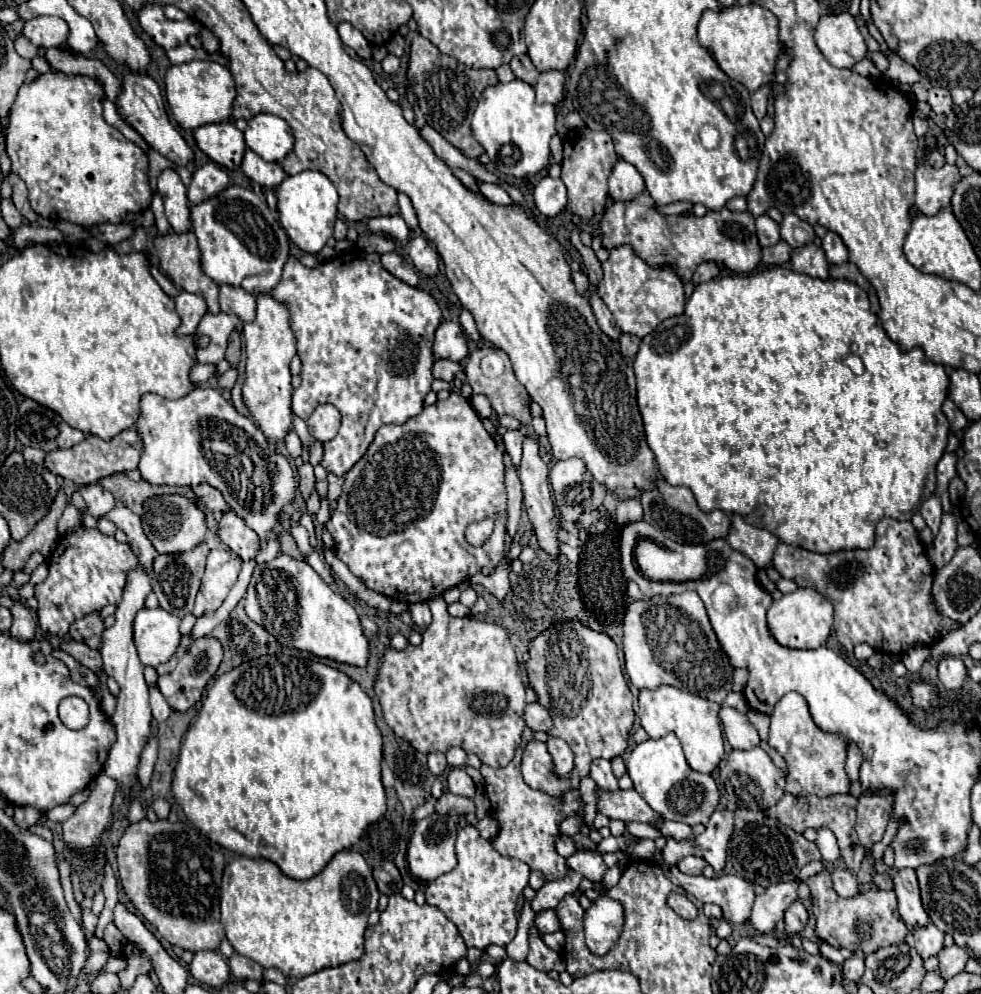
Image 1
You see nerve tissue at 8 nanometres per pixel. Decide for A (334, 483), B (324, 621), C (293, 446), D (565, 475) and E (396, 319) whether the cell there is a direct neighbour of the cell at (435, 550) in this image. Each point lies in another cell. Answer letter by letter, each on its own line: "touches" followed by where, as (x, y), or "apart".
A: touches (339, 494)
B: apart
C: apart
D: apart
E: touches (375, 434)

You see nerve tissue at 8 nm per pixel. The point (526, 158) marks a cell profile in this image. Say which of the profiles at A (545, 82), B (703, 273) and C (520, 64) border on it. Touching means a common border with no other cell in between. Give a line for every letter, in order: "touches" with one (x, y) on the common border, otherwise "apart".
A: touches (543, 102)
B: apart
C: touches (524, 81)

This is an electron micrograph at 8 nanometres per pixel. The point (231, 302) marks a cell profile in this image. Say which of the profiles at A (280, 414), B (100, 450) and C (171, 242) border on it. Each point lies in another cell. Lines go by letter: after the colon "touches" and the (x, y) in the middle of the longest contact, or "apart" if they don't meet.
A: touches (254, 311)
B: apart
C: touches (218, 298)

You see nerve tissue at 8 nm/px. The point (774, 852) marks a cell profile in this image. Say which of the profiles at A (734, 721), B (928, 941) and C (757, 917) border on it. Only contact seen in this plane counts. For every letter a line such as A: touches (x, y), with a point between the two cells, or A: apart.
A: apart
B: apart
C: touches (780, 881)

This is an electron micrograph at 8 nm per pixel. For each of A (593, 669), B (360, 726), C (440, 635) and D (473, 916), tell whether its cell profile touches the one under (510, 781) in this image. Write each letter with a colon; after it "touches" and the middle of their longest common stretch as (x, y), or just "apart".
A: touches (552, 795)
B: apart
C: touches (511, 758)
D: touches (509, 856)

